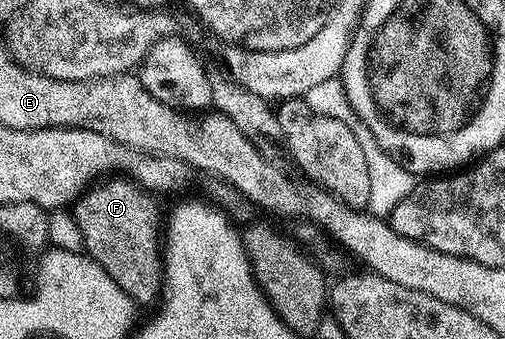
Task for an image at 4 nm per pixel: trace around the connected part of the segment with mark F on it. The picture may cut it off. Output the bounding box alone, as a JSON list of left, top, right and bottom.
[72,176,163,307]

